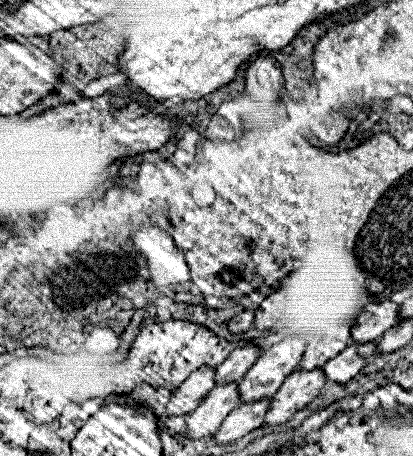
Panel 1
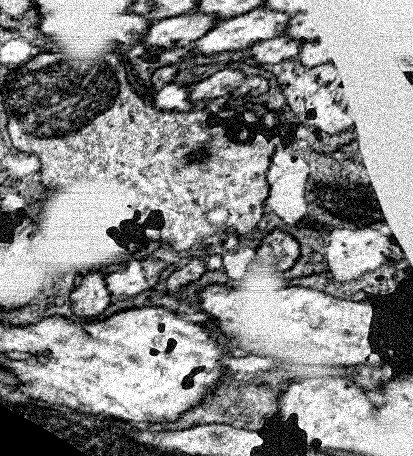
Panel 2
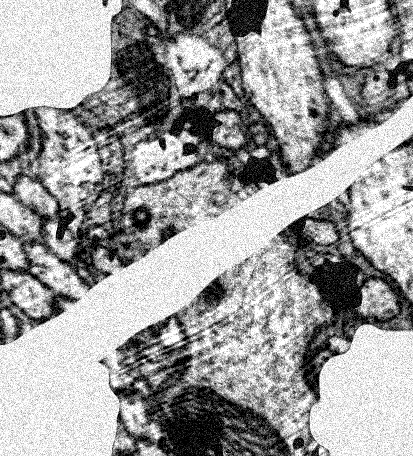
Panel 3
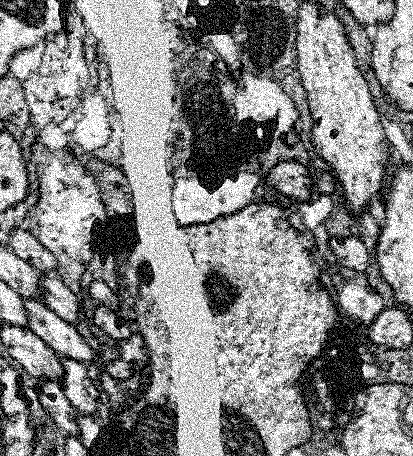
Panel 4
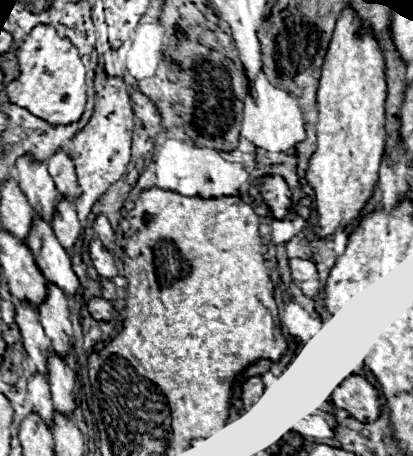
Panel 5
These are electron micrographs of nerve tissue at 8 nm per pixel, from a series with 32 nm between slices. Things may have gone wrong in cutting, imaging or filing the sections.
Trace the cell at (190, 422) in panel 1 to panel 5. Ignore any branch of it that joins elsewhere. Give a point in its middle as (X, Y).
(34, 181)

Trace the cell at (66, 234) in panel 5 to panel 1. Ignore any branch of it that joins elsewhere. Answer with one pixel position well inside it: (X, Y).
(243, 358)

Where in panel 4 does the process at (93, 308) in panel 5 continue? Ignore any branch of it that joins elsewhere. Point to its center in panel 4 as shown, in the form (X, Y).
(121, 370)

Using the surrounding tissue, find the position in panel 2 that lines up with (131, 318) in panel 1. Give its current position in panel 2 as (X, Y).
(336, 145)

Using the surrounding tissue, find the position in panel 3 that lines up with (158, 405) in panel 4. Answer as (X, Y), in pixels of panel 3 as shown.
(203, 388)

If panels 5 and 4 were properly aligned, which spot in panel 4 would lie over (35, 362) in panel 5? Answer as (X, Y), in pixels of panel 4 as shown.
(70, 432)

